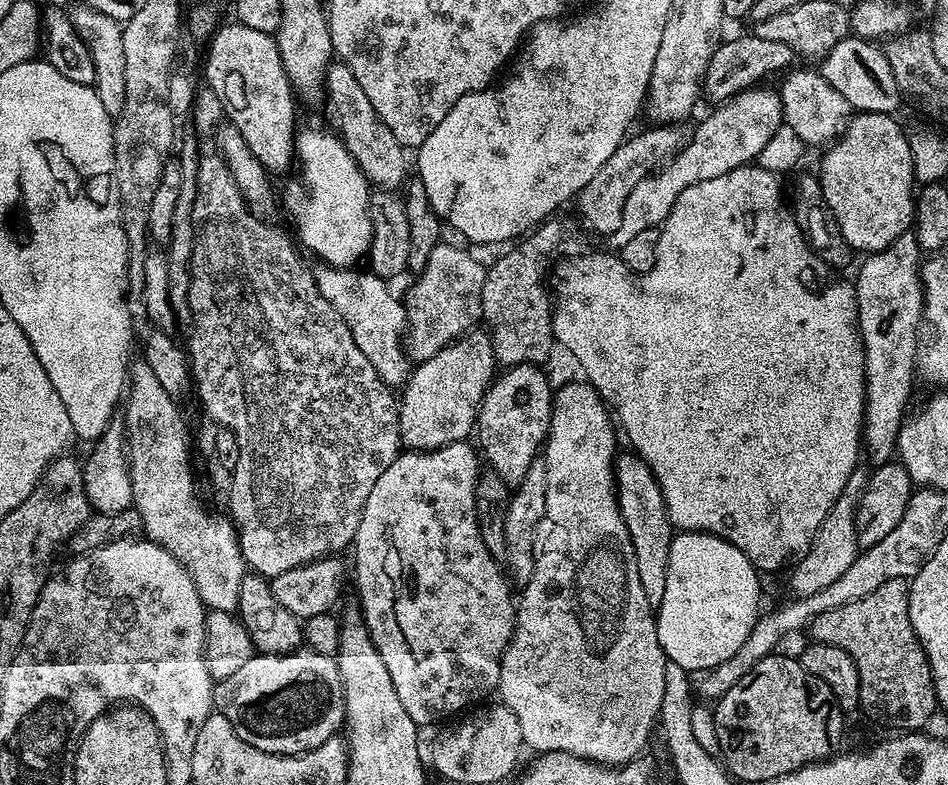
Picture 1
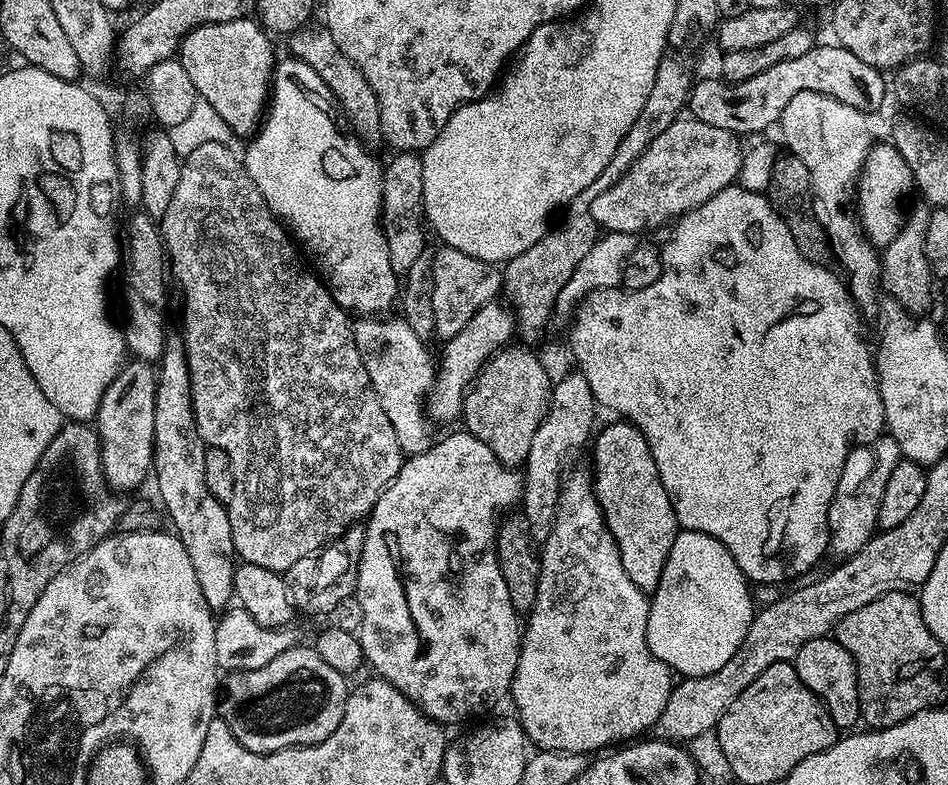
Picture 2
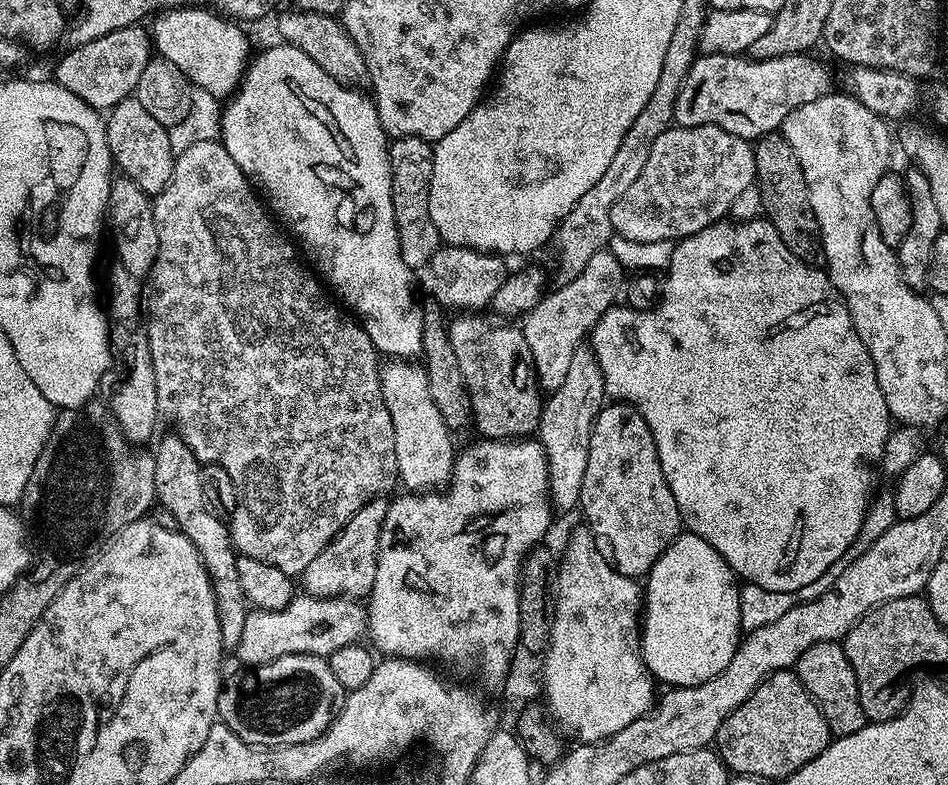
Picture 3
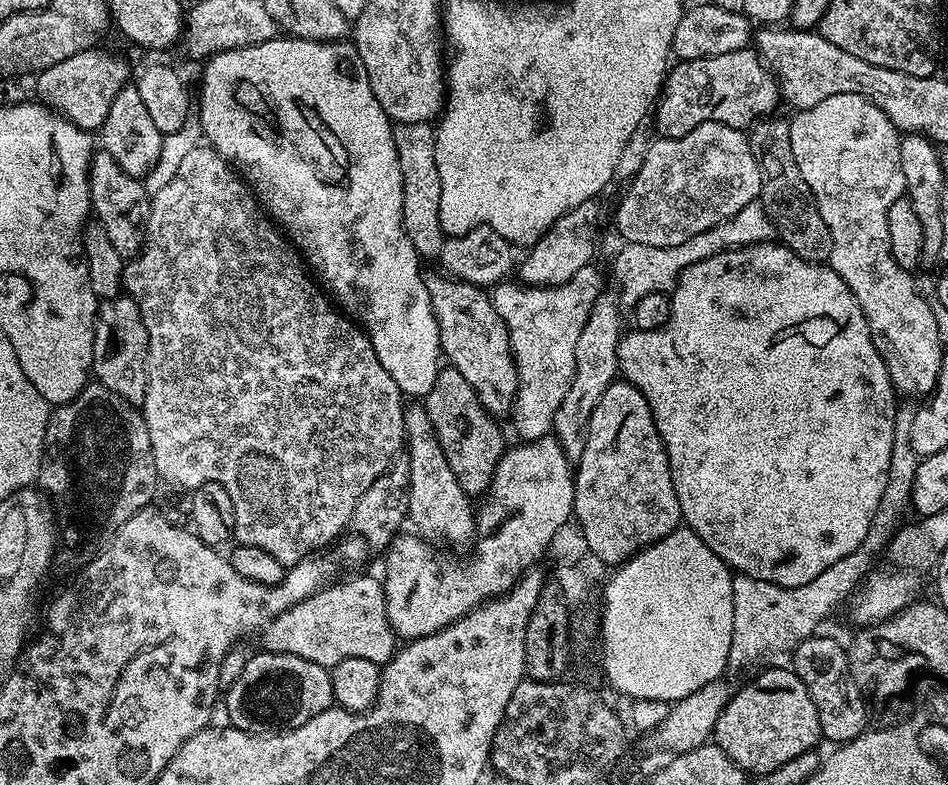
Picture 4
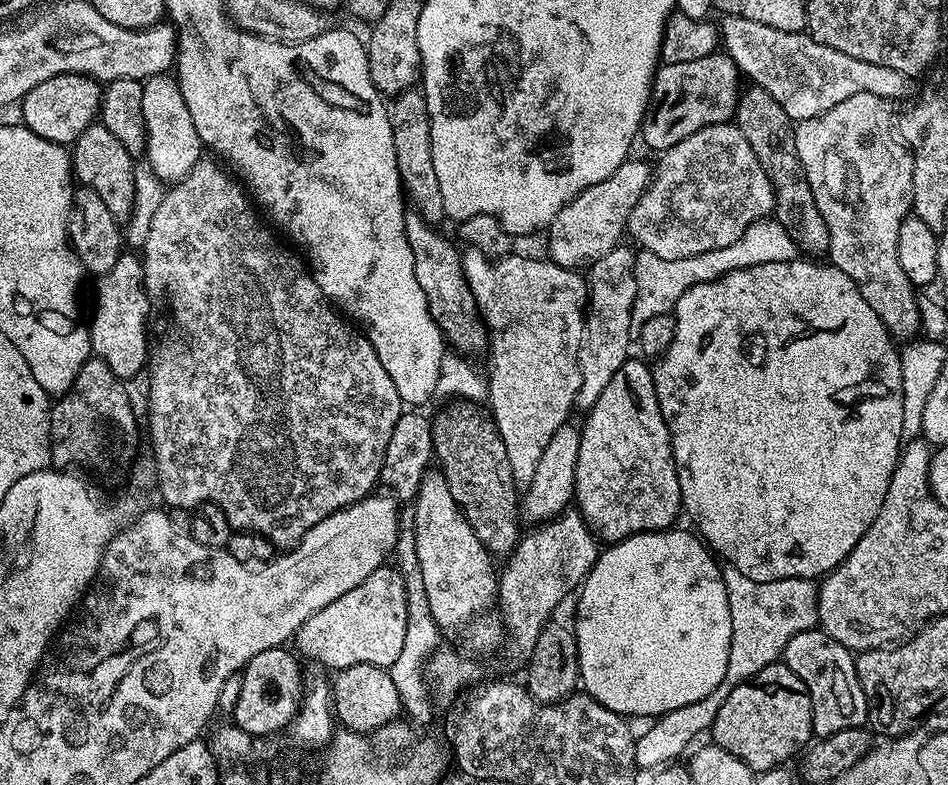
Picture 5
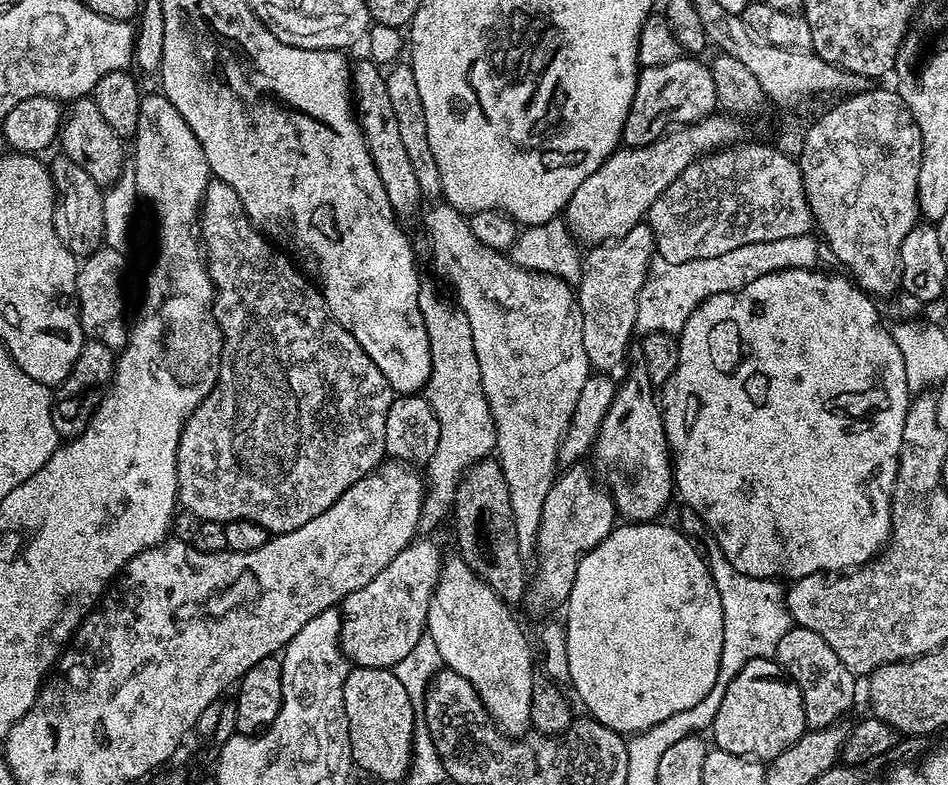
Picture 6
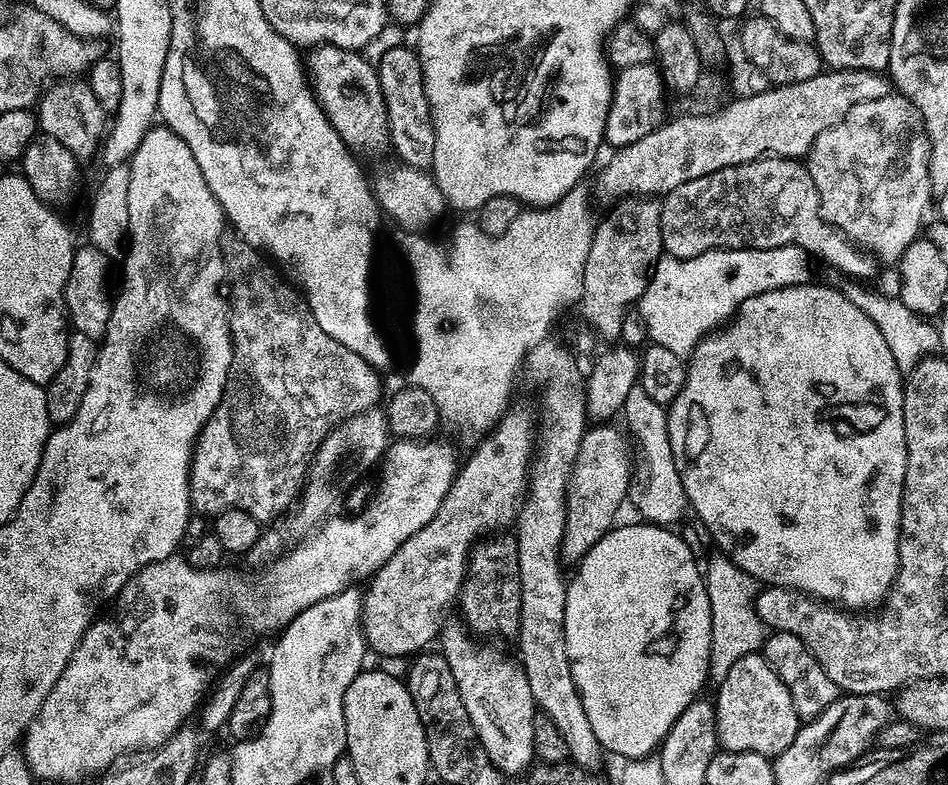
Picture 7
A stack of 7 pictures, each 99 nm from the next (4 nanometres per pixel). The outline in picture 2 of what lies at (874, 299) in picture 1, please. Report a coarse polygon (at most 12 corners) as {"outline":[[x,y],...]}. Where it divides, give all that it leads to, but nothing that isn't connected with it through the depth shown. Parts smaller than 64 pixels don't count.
{"outline":[[932,208],[909,211],[882,249],[883,291],[909,314],[932,304],[926,229]]}

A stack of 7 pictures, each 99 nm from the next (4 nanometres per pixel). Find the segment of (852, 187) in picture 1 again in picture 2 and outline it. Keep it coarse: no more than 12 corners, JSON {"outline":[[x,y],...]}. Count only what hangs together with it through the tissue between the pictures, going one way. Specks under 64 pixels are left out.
{"outline":[[873,143],[854,211],[882,250],[904,225],[913,188],[906,158]]}

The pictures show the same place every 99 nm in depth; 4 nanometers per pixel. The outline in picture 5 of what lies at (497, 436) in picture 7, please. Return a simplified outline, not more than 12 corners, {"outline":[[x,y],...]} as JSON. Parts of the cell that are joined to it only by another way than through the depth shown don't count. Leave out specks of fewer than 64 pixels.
{"outline":[[399,568],[374,570],[294,637],[325,669],[389,669],[407,594]]}

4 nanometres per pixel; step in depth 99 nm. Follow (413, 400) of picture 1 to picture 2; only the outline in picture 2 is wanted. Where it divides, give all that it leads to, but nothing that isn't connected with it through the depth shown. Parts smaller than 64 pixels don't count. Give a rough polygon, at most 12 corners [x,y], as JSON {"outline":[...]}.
{"outline":[[482,306],[443,345],[426,411],[461,419],[464,396],[490,357],[509,347],[516,313]]}

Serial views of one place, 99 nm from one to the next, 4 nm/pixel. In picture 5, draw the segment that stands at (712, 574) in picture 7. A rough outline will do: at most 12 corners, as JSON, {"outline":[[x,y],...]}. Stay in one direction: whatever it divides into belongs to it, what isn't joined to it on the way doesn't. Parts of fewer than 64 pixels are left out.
{"outline":[[723,569],[730,658],[720,692],[817,627],[817,585]]}

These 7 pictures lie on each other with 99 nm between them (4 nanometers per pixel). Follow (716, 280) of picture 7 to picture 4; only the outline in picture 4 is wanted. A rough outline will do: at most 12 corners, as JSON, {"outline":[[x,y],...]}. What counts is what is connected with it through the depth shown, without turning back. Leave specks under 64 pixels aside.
{"outline":[[763,206],[678,246],[621,243],[612,272],[621,309],[671,293],[685,268],[775,236]]}

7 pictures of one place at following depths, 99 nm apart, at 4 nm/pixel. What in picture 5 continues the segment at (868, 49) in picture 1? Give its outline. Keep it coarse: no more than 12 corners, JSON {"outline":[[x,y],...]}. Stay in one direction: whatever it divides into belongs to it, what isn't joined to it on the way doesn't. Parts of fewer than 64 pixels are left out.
{"outline":[[723,51],[661,63],[639,139],[656,154],[736,115]]}

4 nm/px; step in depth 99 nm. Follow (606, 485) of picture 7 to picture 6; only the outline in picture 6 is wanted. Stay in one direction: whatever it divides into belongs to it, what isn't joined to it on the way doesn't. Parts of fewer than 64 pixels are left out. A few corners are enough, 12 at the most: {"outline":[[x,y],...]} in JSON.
{"outline":[[581,462],[542,506],[526,604],[563,605],[584,555],[617,527],[612,493]]}

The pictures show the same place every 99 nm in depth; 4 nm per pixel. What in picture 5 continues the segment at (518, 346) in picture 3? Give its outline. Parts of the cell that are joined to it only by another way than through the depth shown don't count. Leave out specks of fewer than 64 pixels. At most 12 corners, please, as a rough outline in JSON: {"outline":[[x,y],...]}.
{"outline":[[414,210],[404,229],[414,278],[445,341],[487,349],[461,253]]}

